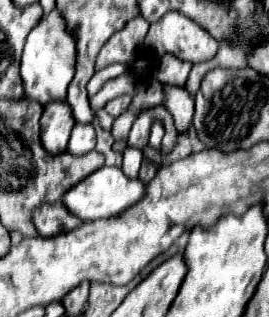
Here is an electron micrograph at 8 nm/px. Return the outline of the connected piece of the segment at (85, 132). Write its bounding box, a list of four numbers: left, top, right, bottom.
[67,124,95,156]

